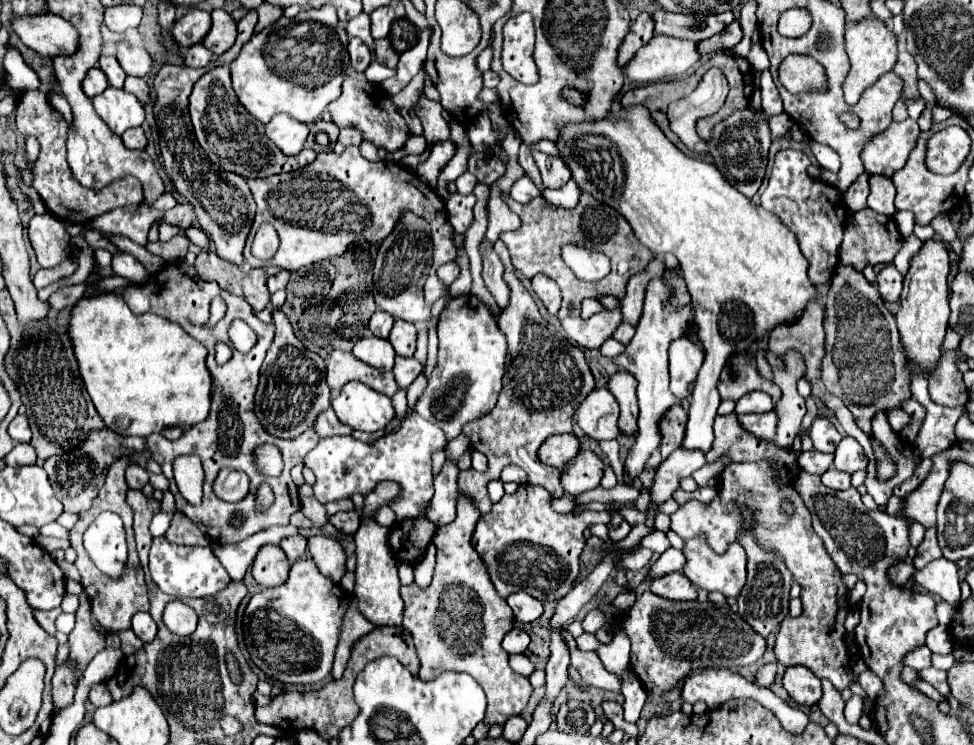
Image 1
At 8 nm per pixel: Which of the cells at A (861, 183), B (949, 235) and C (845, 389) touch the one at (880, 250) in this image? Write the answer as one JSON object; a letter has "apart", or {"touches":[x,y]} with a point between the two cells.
{"A":{"touches":[860,210]},"B":"apart","C":{"touches":[852,267]}}

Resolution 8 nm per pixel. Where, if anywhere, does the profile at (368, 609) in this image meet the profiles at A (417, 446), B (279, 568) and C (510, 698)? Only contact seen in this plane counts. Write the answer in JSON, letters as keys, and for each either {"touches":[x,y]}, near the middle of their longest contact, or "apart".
{"A":{"touches":[387,481]},"B":"apart","C":{"touches":[403,604]}}

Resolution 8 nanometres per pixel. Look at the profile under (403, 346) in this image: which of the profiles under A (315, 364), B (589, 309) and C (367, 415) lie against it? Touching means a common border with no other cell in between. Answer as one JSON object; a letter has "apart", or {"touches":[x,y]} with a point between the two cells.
{"A":"apart","B":"apart","C":"apart"}

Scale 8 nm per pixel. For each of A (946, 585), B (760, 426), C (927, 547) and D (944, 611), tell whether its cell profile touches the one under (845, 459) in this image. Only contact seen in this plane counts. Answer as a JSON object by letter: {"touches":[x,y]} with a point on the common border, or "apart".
{"A":"apart","B":"apart","C":"apart","D":"apart"}

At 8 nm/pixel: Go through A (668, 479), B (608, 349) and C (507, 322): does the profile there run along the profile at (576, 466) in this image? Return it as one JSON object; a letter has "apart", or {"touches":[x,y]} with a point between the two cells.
{"A":"apart","B":"apart","C":{"touches":[561,483]}}

